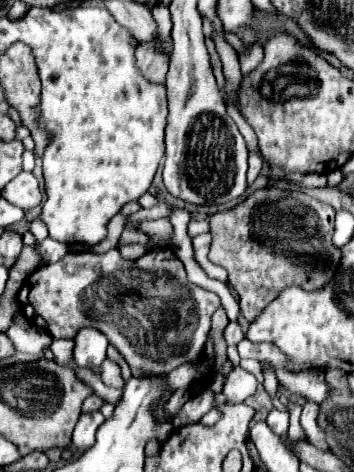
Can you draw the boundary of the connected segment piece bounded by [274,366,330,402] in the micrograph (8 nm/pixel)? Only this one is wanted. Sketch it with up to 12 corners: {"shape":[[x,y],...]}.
{"shape":[[278,366],[278,382],[294,394],[322,402],[330,396],[322,370],[290,374]]}

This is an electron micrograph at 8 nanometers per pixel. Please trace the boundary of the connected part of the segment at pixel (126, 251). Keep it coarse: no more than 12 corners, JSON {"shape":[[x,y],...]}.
{"shape":[[120,244],[124,258],[140,258],[146,248],[140,244]]}

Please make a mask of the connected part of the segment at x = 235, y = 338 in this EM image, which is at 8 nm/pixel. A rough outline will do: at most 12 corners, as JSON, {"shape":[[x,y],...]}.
{"shape":[[230,322],[224,330],[229,346],[236,346],[244,339],[238,322]]}

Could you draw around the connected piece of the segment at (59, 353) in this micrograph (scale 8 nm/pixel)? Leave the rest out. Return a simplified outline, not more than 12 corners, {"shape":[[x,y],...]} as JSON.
{"shape":[[54,340],[50,348],[60,366],[68,366],[74,356],[74,342]]}

